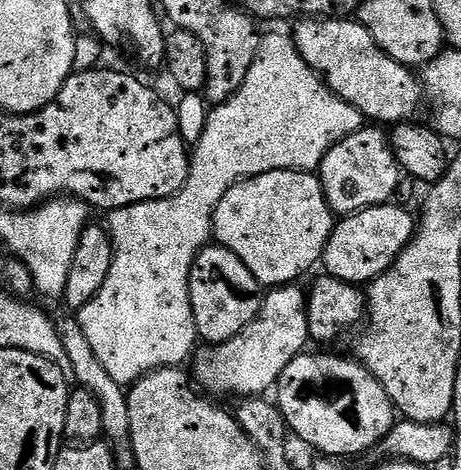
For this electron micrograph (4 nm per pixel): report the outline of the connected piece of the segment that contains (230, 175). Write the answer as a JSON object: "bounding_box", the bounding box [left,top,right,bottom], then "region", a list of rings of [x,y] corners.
{"bounding_box":[78,32,362,386],"region":[[[272,32],[261,35],[260,45],[254,54],[254,66],[250,66],[250,74],[246,74],[246,82],[242,82],[242,86],[238,86],[238,90],[226,102],[215,105],[209,111],[208,121],[199,141],[194,145],[190,152],[190,163],[188,166],[188,180],[182,186],[182,190],[170,198],[162,198],[161,200],[151,200],[150,202],[142,202],[134,206],[126,206],[118,208],[107,213],[108,222],[106,229],[108,235],[111,236],[112,242],[112,265],[109,274],[106,276],[102,288],[98,290],[97,296],[85,305],[78,312],[78,319],[82,330],[86,334],[87,341],[94,348],[94,353],[98,356],[98,361],[102,362],[102,366],[106,368],[114,382],[131,386],[136,381],[142,379],[148,372],[153,372],[159,368],[174,368],[183,365],[184,359],[193,355],[194,349],[198,344],[196,335],[196,323],[194,322],[194,314],[190,306],[190,274],[192,267],[196,261],[196,255],[204,248],[209,247],[210,241],[213,239],[212,223],[214,222],[214,210],[218,210],[218,202],[222,202],[222,198],[226,198],[226,190],[230,190],[241,180],[249,180],[252,176],[257,176],[263,172],[273,172],[274,170],[296,170],[298,172],[315,173],[322,161],[326,158],[326,154],[331,150],[334,144],[342,142],[350,134],[354,134],[362,127],[362,117],[360,111],[354,106],[350,106],[340,96],[333,94],[329,90],[328,85],[324,83],[320,73],[315,72],[311,66],[302,58],[302,54],[298,54],[295,39],[291,35],[283,36],[280,32]]]}

